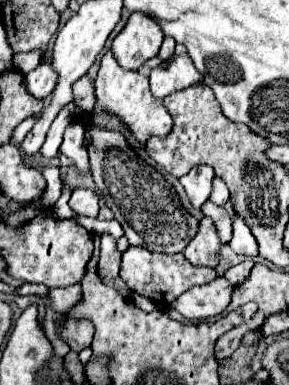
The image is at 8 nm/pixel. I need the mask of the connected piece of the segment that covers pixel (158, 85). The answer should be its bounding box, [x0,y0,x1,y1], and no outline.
[150,45,202,99]

